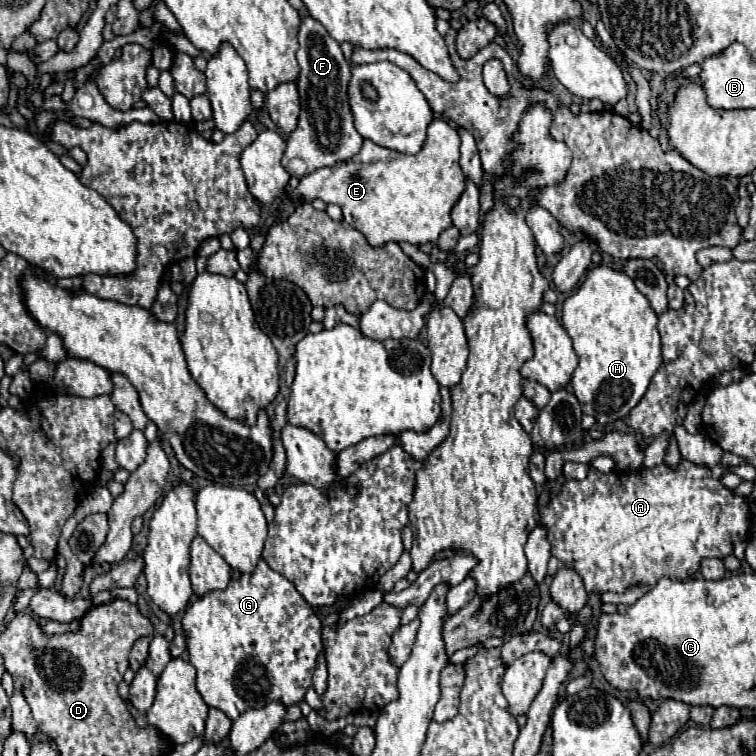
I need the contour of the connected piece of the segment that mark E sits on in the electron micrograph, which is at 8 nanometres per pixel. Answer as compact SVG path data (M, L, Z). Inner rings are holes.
M438 118L428 126L428 138L416 156L406 156L382 148L372 140L364 140L362 150L350 160L338 162L330 168L320 168L300 178L300 184L282 196L276 222L288 220L298 202L320 198L326 204L338 204L344 220L358 228L374 248L388 242L410 242L414 246L428 242L434 244L438 236L452 226L450 210L466 188L466 178L458 164L458 148L460 138L456 128Z

